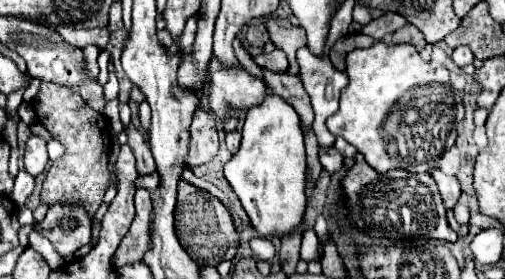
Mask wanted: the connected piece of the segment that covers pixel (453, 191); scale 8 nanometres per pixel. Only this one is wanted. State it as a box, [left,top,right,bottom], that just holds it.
[431,168,461,210]

